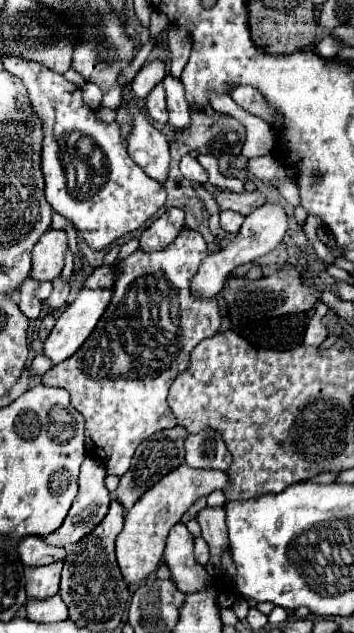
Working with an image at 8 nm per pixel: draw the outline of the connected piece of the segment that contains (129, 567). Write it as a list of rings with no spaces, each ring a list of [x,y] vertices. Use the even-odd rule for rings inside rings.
[[[188,464],[178,466],[178,470],[172,470],[158,482],[158,486],[152,486],[132,508],[126,512],[126,524],[116,540],[116,558],[120,560],[122,576],[128,584],[136,584],[144,580],[148,574],[152,574],[162,558],[166,536],[172,526],[176,526],[182,518],[182,514],[202,496],[209,495],[214,490],[222,490],[228,484],[228,476],[220,470],[193,468]]]

